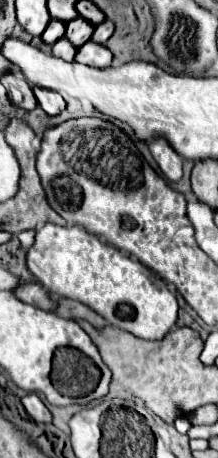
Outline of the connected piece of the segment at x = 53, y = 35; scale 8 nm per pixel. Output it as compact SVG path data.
M51 20L49 28L45 28L41 38L43 38L45 44L55 44L63 34L65 34L65 24L59 22L59 20Z

